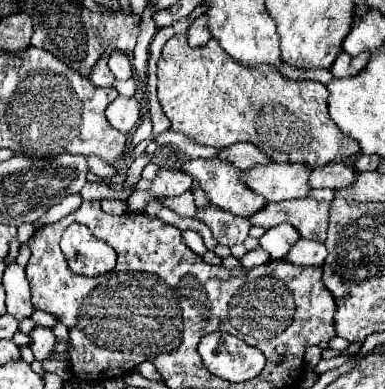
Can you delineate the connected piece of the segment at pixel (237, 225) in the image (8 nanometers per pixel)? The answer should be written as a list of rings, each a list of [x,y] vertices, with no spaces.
[[[213,204],[205,206],[205,208],[199,208],[197,214],[195,214],[197,220],[205,222],[213,236],[219,240],[219,244],[223,246],[235,246],[235,244],[241,244],[247,234],[249,234],[249,228],[251,228],[251,222],[249,220],[243,220],[243,218],[237,218]]]

